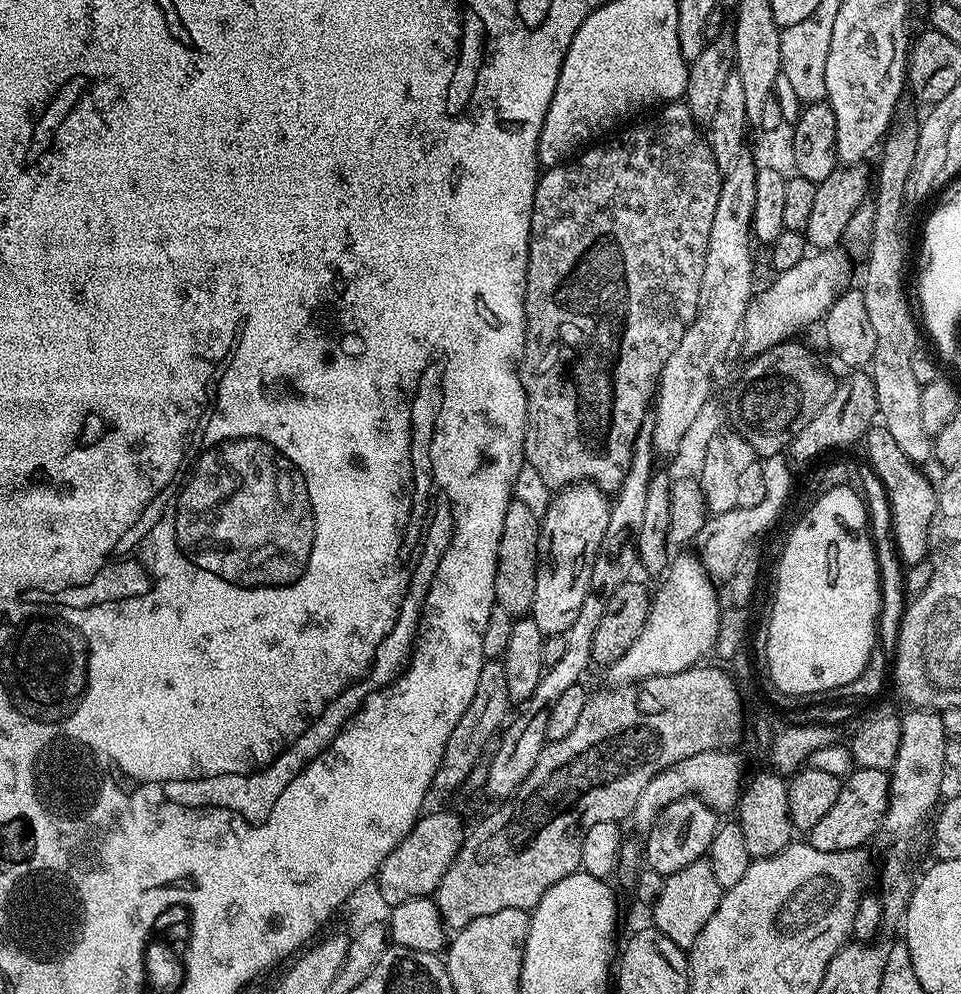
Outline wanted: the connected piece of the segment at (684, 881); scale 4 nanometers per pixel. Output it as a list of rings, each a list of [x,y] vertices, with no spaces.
[[[701,858],[690,862],[690,866],[682,866],[674,874],[664,877],[662,894],[658,894],[655,904],[651,905],[651,923],[670,942],[674,942],[680,948],[690,950],[702,934],[706,922],[710,922],[710,914],[718,910],[722,889],[718,886],[718,878],[714,878],[714,870],[710,870],[707,859]]]

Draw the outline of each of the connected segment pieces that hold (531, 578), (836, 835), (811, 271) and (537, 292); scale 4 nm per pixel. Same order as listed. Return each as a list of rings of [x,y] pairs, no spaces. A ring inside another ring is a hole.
[[[513,499],[511,506],[506,510],[506,518],[502,521],[502,542],[498,542],[494,594],[496,607],[506,610],[506,614],[514,618],[527,617],[532,610],[539,537],[540,517],[531,512],[525,504]]]
[[[856,768],[843,777],[834,807],[807,833],[807,843],[823,852],[845,852],[851,848],[864,848],[867,840],[881,831],[884,815],[888,809],[890,794],[889,773],[869,768]]]
[[[839,247],[813,251],[805,254],[798,266],[779,273],[776,281],[748,305],[748,313],[744,315],[742,344],[744,340],[745,346],[752,348],[753,353],[763,352],[775,344],[785,343],[791,337],[788,335],[792,328],[804,328],[815,320],[816,323],[823,321],[837,295],[849,287],[848,279],[852,276],[852,264],[847,254],[840,251]]]
[[[669,102],[657,112],[660,113],[653,120],[622,133],[609,144],[597,143],[585,147],[575,158],[547,169],[536,181],[524,295],[524,355],[519,370],[528,403],[524,458],[530,466],[534,466],[534,470],[538,470],[542,482],[546,482],[546,486],[553,490],[566,488],[570,484],[591,482],[606,494],[620,491],[626,472],[630,470],[632,443],[638,438],[641,426],[649,419],[662,366],[666,366],[666,358],[670,358],[678,342],[682,342],[682,334],[686,334],[698,310],[704,255],[710,242],[710,226],[714,226],[714,210],[718,210],[722,173],[718,162],[714,162],[714,154],[705,133],[698,127],[684,102]]]

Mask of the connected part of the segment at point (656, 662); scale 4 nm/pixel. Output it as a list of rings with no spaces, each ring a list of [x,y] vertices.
[[[695,555],[680,556],[671,561],[663,577],[660,593],[655,593],[642,634],[634,638],[634,646],[622,654],[618,662],[607,665],[606,672],[613,685],[636,684],[651,676],[669,676],[695,668],[709,651],[716,647],[719,630],[717,585]]]

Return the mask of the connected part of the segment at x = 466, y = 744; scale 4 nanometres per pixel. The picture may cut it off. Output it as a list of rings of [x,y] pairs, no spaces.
[[[485,660],[482,674],[478,674],[478,686],[474,690],[474,698],[470,701],[470,706],[466,706],[466,714],[462,714],[462,719],[459,720],[458,726],[454,726],[450,738],[446,738],[446,750],[442,750],[442,762],[432,779],[433,789],[437,793],[452,792],[455,788],[463,789],[470,770],[474,770],[474,766],[485,755],[484,747],[487,746],[488,739],[492,735],[495,737],[509,719],[508,708],[510,709],[510,701],[506,690],[504,665],[500,660]]]

